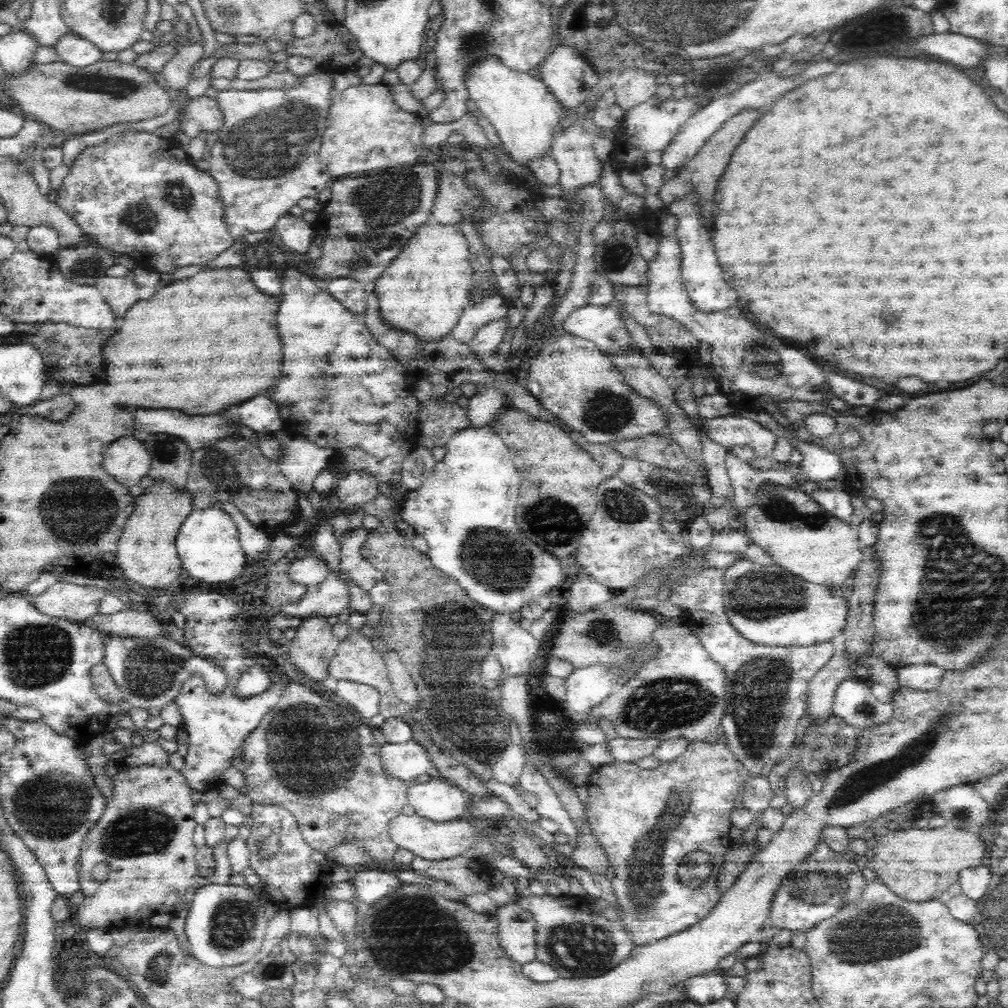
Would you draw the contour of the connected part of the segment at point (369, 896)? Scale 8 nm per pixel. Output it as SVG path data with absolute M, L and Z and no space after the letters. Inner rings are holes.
M380 868L366 869L350 875L347 881L363 904L374 904L388 892L394 892L402 882L392 872L380 872Z

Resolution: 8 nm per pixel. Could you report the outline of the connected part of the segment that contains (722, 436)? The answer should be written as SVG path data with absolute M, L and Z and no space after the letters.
M738 411L714 420L703 419L703 426L709 437L724 448L748 445L754 449L754 456L758 458L770 459L773 456L778 436L764 425L742 416Z

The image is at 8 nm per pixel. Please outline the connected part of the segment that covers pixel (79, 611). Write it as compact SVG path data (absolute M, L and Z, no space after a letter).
M55 582L41 595L33 596L28 594L28 601L32 603L42 614L48 614L48 616L56 616L58 618L64 618L71 623L78 623L84 618L92 614L96 614L99 611L100 600L104 598L106 594L118 593L110 587L101 588L96 585L77 585L72 583Z

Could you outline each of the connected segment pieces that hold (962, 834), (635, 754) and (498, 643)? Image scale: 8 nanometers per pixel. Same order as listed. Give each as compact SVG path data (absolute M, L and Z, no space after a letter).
M956 826L943 828L920 829L911 827L901 829L898 832L888 832L877 839L873 848L874 856L871 858L869 866L876 872L877 877L892 889L892 892L912 902L928 901L939 899L948 886L952 886L958 881L958 874L965 868L980 866L986 861L986 843L978 832L970 832L968 829L960 829Z
M617 737L607 740L606 745L613 762L636 763L650 757L661 744L656 738L634 739Z
M495 613L491 624L493 647L491 653L502 665L503 679L524 677L532 671L533 664L540 662L539 640L520 627L508 613Z

